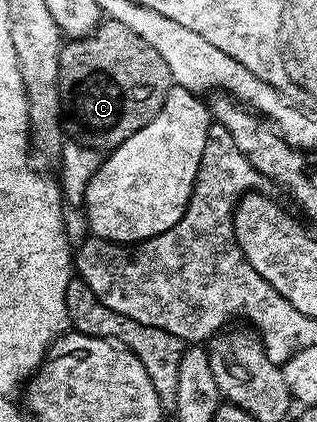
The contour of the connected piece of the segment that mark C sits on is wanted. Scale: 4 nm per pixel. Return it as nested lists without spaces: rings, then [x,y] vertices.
[[[106,18],[101,26],[87,37],[69,39],[62,46],[59,53],[59,93],[61,94],[61,105],[64,114],[67,116],[68,122],[69,119],[73,122],[73,127],[77,130],[77,135],[75,135],[76,142],[84,144],[86,147],[96,148],[101,153],[112,151],[123,141],[127,141],[127,137],[131,137],[131,133],[139,133],[139,129],[143,129],[143,125],[147,125],[147,121],[154,119],[164,103],[165,95],[172,89],[173,85],[174,81],[171,77],[171,69],[167,67],[167,61],[163,61],[163,57],[151,45],[147,45],[147,41],[143,41],[143,37],[139,37],[131,29],[127,29],[127,25],[119,25],[119,21],[111,18]]]

